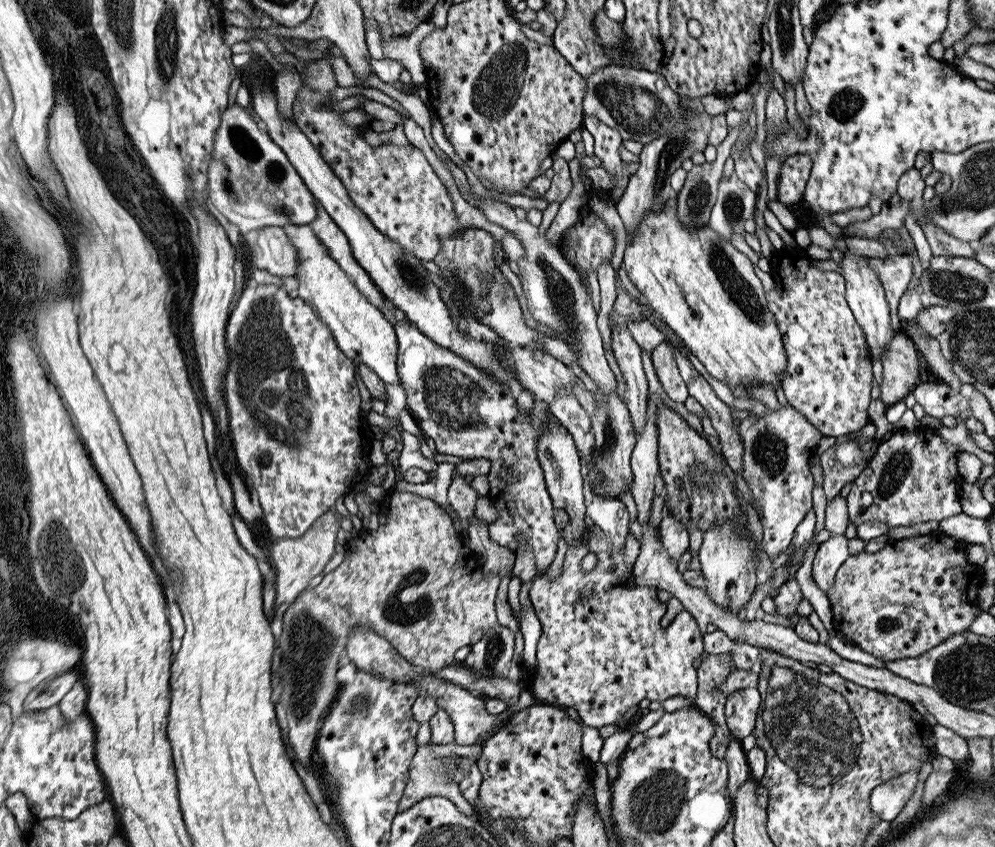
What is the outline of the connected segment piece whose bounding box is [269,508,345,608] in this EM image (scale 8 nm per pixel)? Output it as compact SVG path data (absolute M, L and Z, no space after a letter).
M331 508L329 512L325 512L303 536L299 538L285 538L285 540L277 540L271 546L271 558L269 562L273 564L277 578L275 578L275 608L279 608L281 604L289 604L299 600L301 592L307 590L309 582L323 572L323 568L327 566L327 562L331 560L331 556L335 554L335 538L337 532L341 530L341 520L345 516L341 516L335 508Z

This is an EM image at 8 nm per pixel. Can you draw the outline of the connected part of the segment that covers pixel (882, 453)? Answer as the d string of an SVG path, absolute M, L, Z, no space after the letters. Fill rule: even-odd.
M923 428L915 434L895 432L887 442L879 444L873 458L865 464L863 472L851 484L851 490L847 496L847 512L849 512L851 524L861 526L861 524L871 524L871 522L885 522L895 528L895 526L915 526L915 524L923 524L923 522L931 522L931 520L941 522L945 518L961 514L963 508L959 504L959 496L961 496L959 486L963 484L963 478L957 470L959 454L961 452L957 448L943 444L943 440L935 432L935 428ZM863 492L867 492L871 496L871 504L867 508L861 508Z

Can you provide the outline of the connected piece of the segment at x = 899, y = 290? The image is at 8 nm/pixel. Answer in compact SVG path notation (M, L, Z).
M889 256L885 260L869 258L869 264L877 270L877 276L885 290L885 300L891 318L891 332L893 332L891 340L893 340L895 336L901 334L903 328L903 322L899 318L899 302L913 278L913 258L911 256Z

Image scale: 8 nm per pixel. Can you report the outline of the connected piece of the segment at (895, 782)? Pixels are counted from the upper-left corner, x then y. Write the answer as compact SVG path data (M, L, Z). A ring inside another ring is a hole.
M909 770L893 776L887 782L881 782L881 786L875 786L869 798L871 812L875 812L875 816L883 822L893 822L913 796L917 786L917 774L919 770Z

